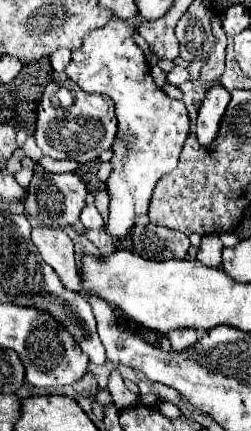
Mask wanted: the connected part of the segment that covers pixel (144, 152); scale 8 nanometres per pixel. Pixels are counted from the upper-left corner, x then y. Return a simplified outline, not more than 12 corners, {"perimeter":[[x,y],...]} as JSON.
{"perimeter":[[111,18],[65,74],[119,120],[105,232],[127,238],[189,136],[135,28]]}

